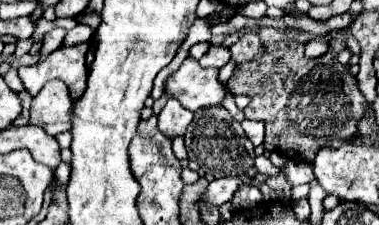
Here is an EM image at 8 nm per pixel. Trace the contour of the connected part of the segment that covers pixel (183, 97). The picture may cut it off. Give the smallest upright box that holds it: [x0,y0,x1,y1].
[166,59,228,111]

